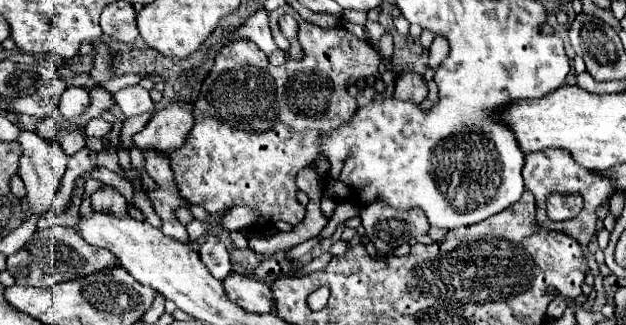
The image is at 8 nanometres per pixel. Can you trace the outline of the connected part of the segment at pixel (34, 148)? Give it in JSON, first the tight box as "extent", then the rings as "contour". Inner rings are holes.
{"extent":[18,130,68,218],"contour":[[[26,130],[18,136],[18,142],[22,146],[22,156],[20,156],[20,176],[26,184],[26,198],[22,200],[22,212],[26,218],[30,216],[40,216],[44,212],[50,210],[54,196],[58,192],[58,188],[62,186],[62,176],[66,172],[66,164],[68,164],[68,156],[62,152],[60,144],[44,144],[44,140],[40,140],[40,136],[36,136],[36,132]]]}

